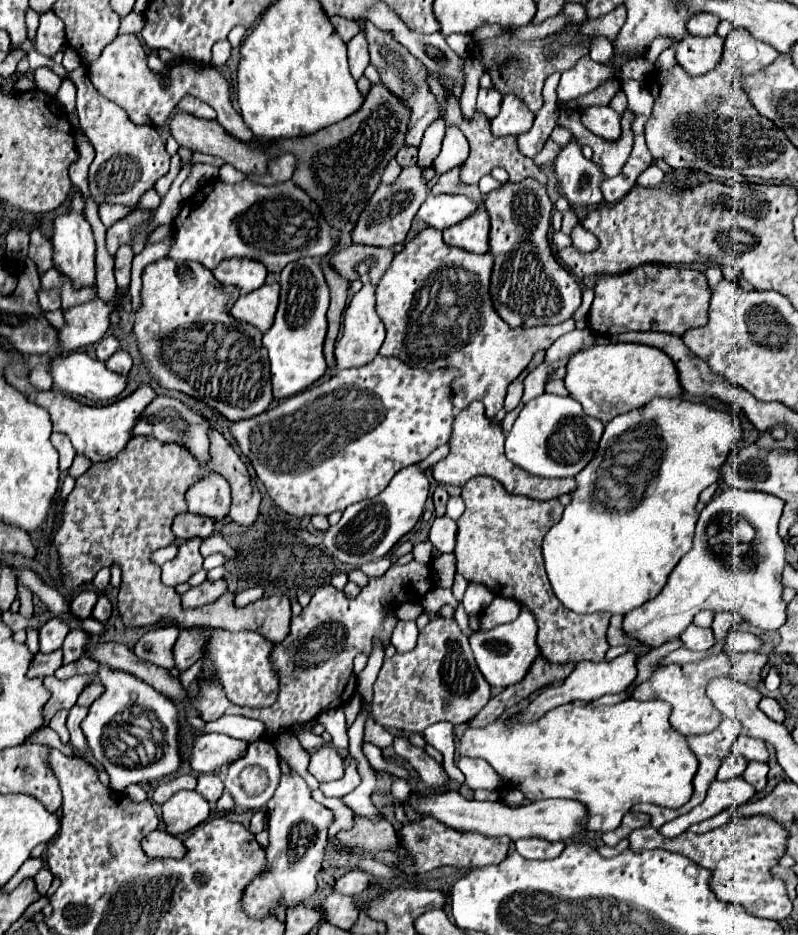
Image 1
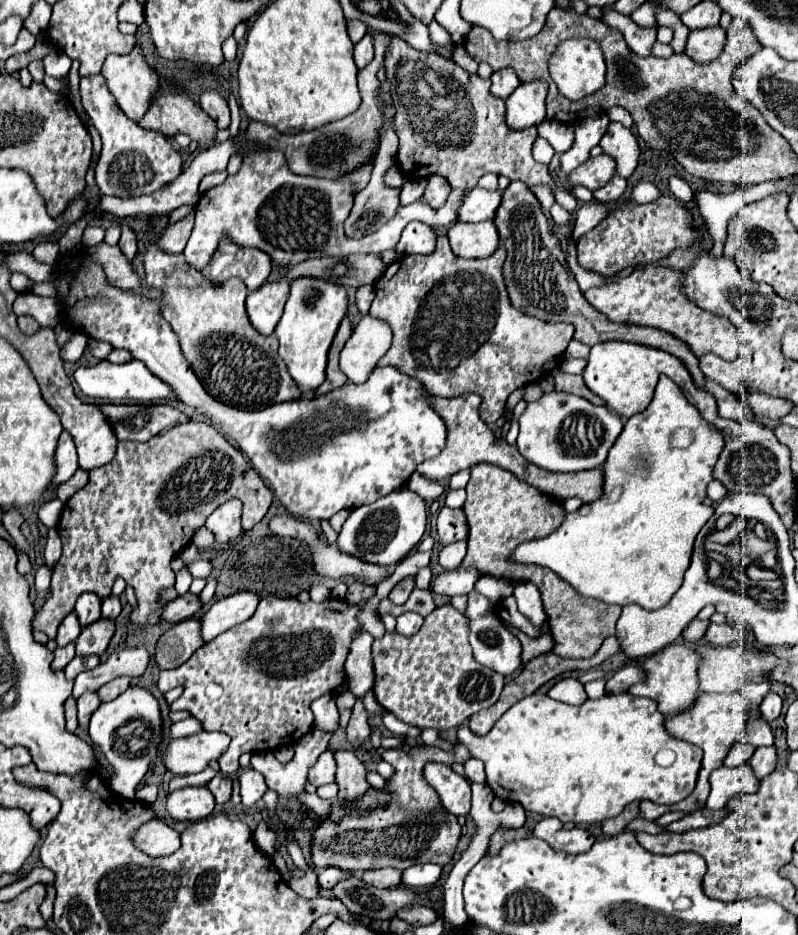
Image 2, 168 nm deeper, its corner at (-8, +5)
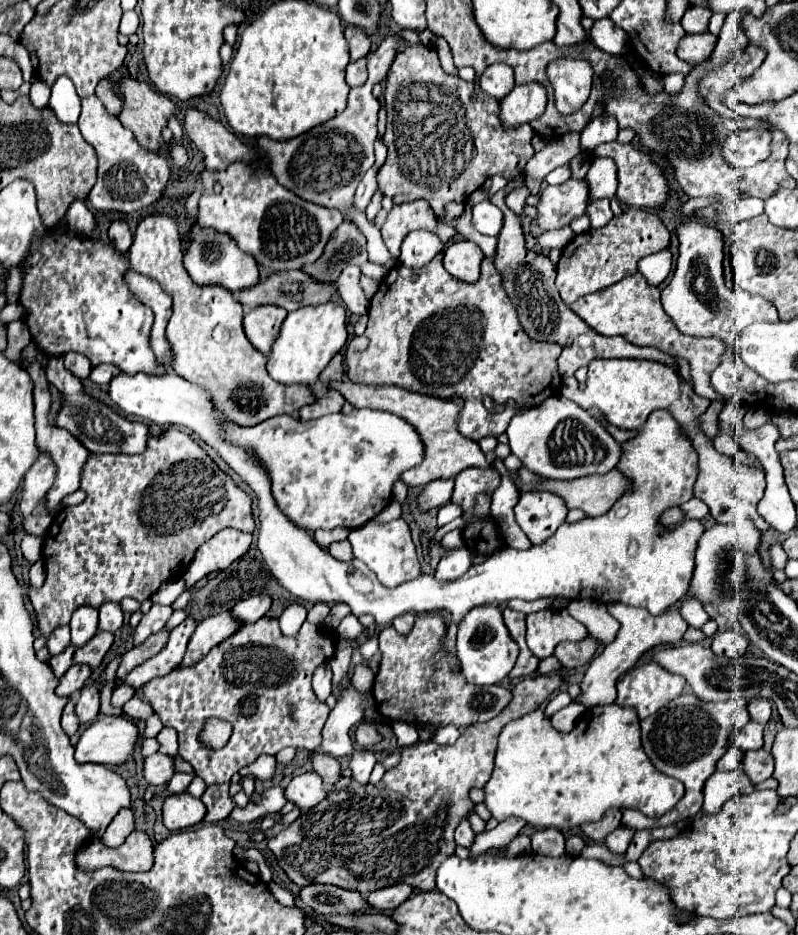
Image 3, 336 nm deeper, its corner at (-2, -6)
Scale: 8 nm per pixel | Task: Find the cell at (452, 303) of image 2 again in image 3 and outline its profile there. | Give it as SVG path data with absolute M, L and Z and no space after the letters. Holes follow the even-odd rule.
M442 252L436 254L436 258L422 270L394 266L388 272L380 284L380 294L372 298L374 302L370 300L370 320L362 338L364 348L356 348L356 338L352 338L348 344L348 354L344 356L344 362L348 364L348 378L356 384L370 386L392 384L434 398L462 396L464 410L458 420L460 434L470 440L500 436L506 432L514 410L506 406L502 412L492 412L484 406L484 398L490 396L496 404L516 400L516 404L530 408L544 400L550 392L556 396L560 390L558 356L562 346L558 342L536 342L522 330L514 306L500 284L500 272L494 268L494 258L484 258L482 274L474 284L460 282L458 278L446 274L442 258Z

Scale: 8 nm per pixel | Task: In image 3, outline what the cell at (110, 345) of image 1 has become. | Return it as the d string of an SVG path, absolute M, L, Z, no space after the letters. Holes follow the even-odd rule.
M70 352L64 356L64 364L70 372L74 372L78 378L88 378L90 376L90 370L92 370L92 364L86 356L78 354L78 352Z

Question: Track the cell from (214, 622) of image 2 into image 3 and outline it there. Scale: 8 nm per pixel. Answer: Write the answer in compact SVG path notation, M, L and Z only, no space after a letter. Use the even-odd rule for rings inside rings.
M260 594L260 596L250 596L248 600L242 600L238 602L230 614L234 616L234 620L240 624L240 626L246 626L246 624L254 624L258 618L262 618L268 608L270 608L272 600L268 594Z

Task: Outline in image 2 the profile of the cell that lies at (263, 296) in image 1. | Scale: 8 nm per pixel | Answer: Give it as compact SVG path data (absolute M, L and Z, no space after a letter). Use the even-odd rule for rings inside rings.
M272 281L264 283L260 289L248 293L246 309L250 323L256 331L262 335L270 335L276 329L276 323L280 321L284 303L290 295L290 285L284 281Z

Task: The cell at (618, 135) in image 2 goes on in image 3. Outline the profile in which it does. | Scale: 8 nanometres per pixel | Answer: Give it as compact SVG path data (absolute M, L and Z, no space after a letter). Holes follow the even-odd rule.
M594 158L586 182L590 184L590 200L614 198L618 190L616 162L612 158Z

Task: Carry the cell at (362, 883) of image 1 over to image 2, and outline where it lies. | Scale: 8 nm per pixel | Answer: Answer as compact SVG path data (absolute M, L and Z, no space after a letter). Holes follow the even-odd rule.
M374 869L374 871L362 873L362 879L368 885L374 885L378 889L392 889L392 887L400 885L402 873L396 871L396 869Z

